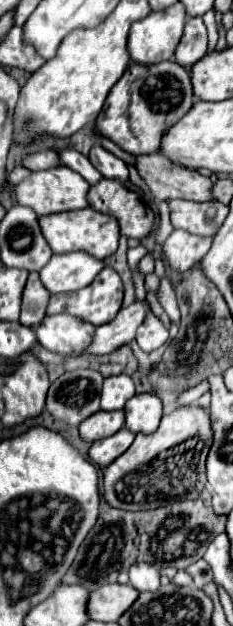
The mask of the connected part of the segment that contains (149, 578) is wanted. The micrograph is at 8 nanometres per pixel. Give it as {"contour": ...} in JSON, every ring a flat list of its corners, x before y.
{"contour":[[137,562,129,568,131,586,139,592,155,592,159,588,159,570,147,562]]}

